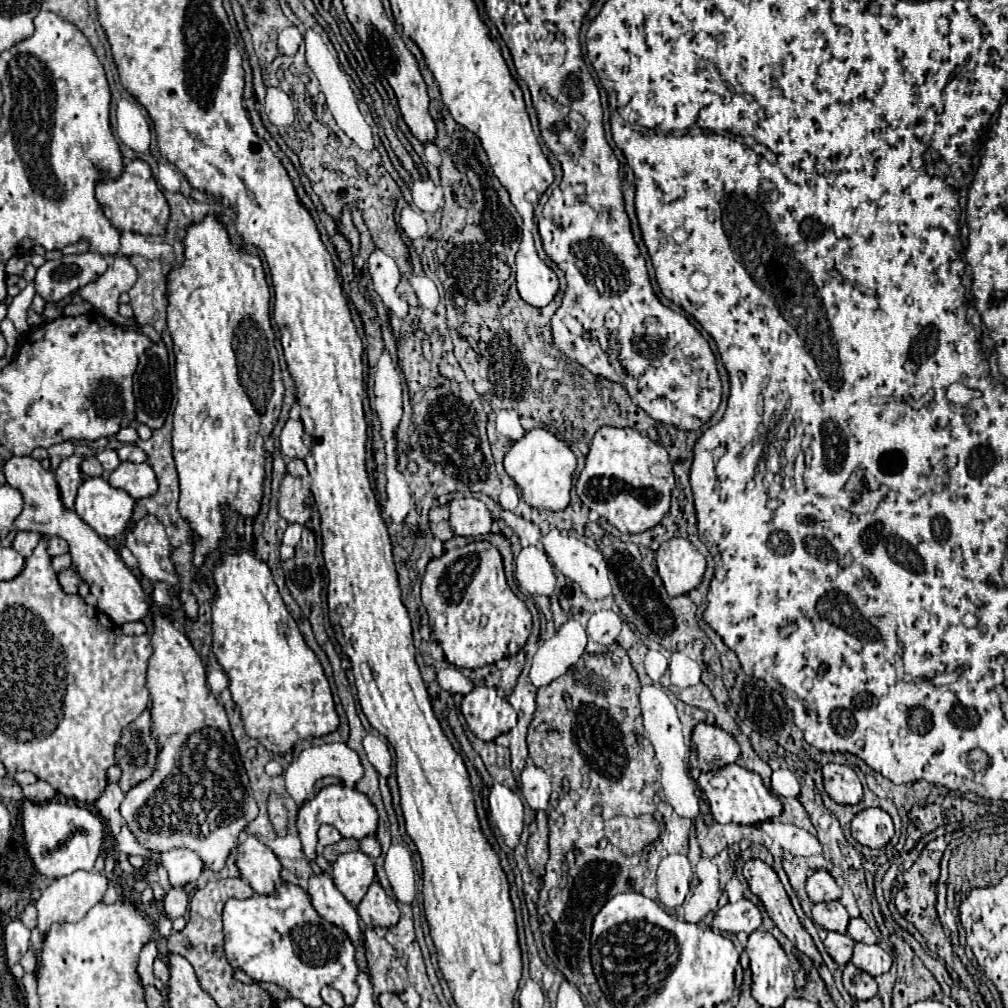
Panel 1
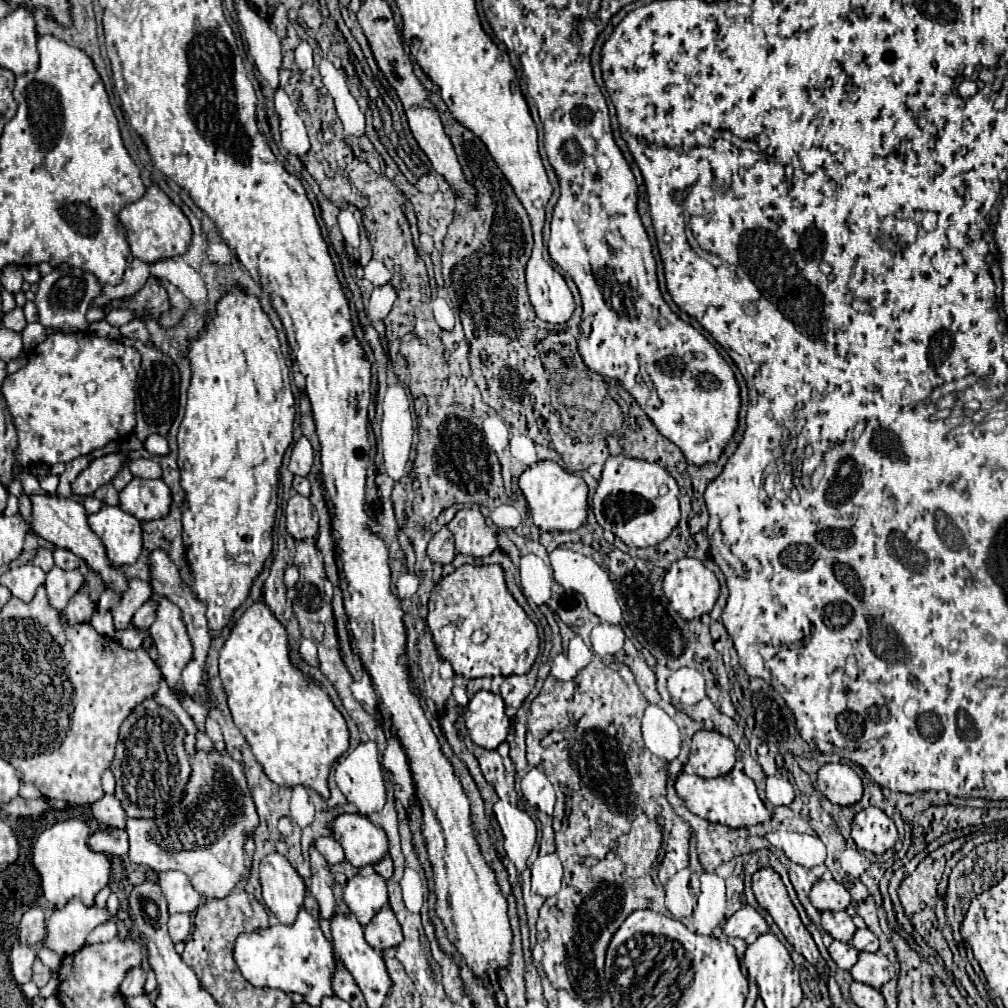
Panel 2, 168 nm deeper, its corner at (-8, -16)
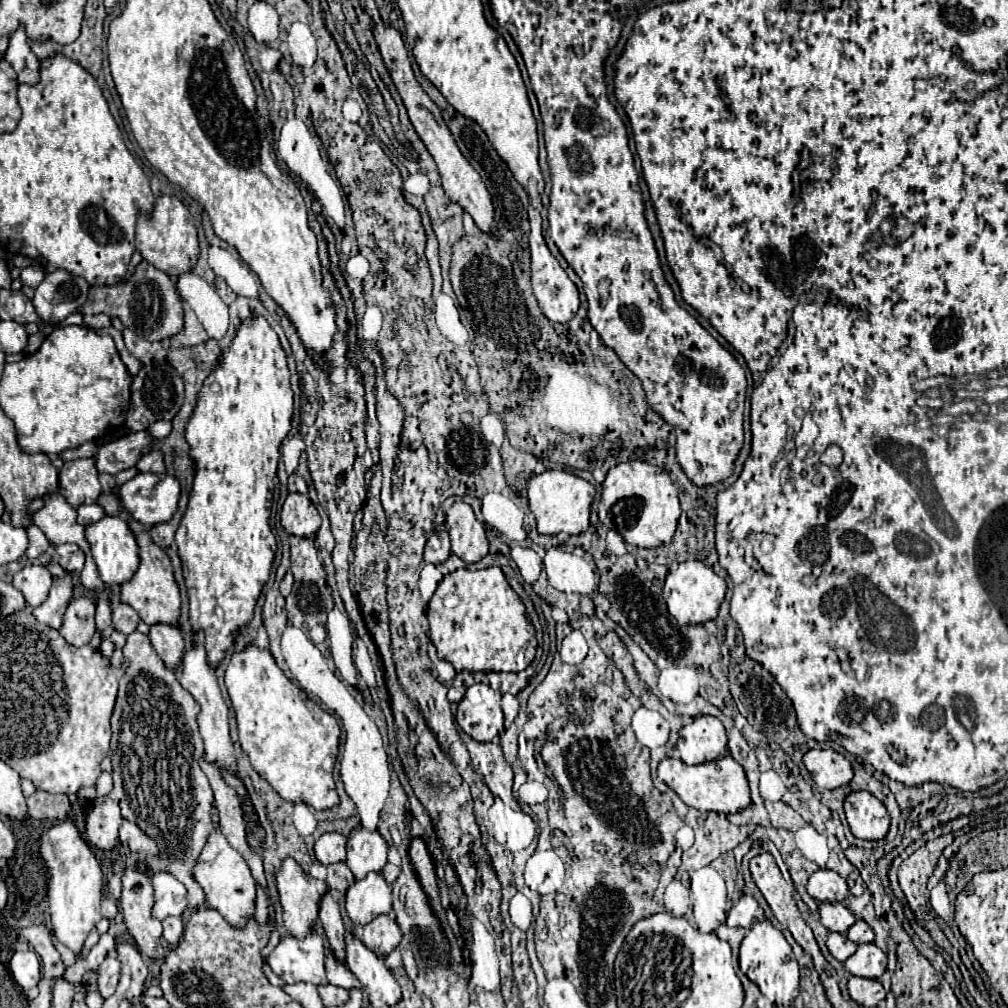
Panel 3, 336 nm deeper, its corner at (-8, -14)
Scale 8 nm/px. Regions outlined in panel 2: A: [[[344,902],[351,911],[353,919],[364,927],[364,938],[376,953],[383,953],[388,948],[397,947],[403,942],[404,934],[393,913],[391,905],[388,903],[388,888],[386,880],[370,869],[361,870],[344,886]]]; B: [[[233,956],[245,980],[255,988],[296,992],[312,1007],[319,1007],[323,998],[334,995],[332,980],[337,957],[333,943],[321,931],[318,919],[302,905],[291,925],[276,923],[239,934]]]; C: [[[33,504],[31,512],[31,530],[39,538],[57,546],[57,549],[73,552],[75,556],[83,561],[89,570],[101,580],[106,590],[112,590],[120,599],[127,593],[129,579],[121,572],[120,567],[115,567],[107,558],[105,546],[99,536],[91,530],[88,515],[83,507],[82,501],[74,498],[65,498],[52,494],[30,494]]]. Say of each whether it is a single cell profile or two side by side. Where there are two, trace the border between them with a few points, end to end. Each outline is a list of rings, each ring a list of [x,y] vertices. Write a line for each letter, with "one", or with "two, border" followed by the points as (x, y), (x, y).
A: two, border (388, 903), (375, 915), (364, 927)
B: one
C: one

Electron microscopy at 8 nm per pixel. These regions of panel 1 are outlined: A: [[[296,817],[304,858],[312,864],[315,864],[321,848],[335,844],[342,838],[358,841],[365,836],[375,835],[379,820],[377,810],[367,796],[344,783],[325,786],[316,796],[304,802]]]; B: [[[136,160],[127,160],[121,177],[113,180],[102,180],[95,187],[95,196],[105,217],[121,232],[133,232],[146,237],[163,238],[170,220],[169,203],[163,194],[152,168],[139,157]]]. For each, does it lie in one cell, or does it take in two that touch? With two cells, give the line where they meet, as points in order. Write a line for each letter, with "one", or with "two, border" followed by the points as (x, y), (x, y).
A: two, border (342, 837), (332, 825), (321, 825), (317, 831), (317, 846), (319, 849)
B: one

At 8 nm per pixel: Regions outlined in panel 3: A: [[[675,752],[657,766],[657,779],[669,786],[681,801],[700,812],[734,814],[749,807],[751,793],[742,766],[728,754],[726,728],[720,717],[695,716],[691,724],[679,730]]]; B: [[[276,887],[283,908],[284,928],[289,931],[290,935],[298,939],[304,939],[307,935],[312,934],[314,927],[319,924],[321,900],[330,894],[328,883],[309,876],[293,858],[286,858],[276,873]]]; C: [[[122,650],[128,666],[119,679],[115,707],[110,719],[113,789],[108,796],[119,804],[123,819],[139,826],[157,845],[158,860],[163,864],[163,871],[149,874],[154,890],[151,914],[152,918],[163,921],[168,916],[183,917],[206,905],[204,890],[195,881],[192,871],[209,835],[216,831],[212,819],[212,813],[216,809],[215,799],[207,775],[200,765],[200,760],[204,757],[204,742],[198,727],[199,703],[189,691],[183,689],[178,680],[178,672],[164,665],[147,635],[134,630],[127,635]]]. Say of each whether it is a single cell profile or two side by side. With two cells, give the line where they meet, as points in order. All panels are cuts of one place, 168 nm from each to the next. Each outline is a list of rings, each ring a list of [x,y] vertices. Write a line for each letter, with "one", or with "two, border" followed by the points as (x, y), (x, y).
A: two, border (674, 753), (687, 764), (701, 763), (727, 754)
B: one
C: two, border (163, 871), (172, 873), (184, 886), (186, 890), (185, 910), (187, 912)

